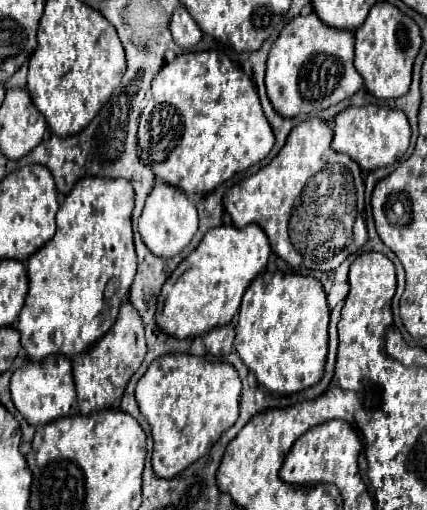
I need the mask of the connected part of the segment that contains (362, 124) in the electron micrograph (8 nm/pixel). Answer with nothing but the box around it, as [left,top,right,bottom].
[331,106,411,170]

